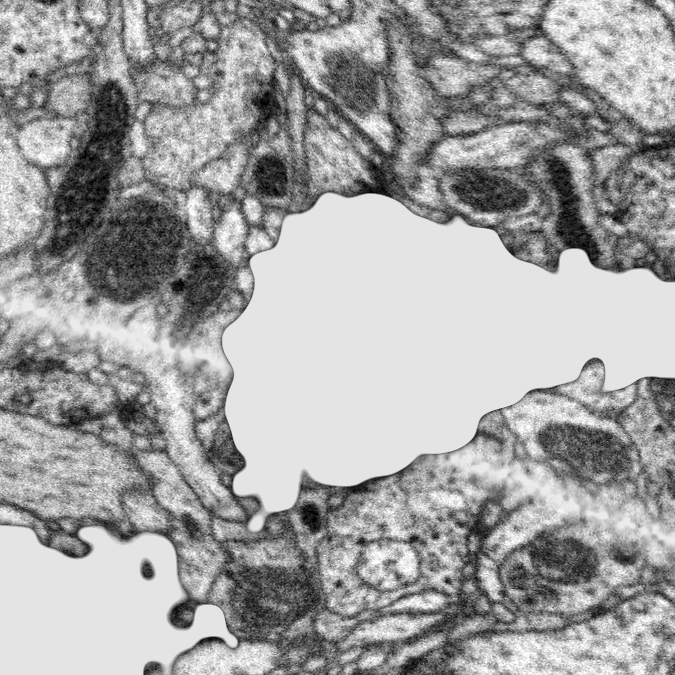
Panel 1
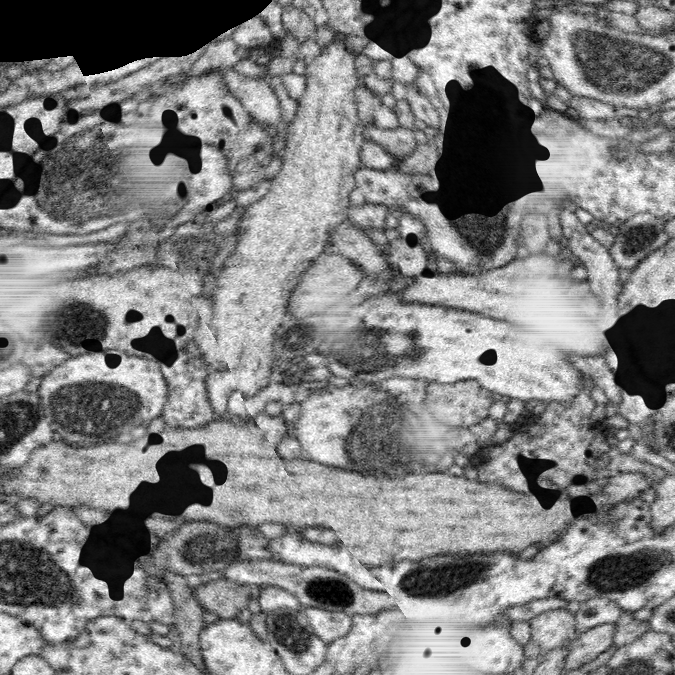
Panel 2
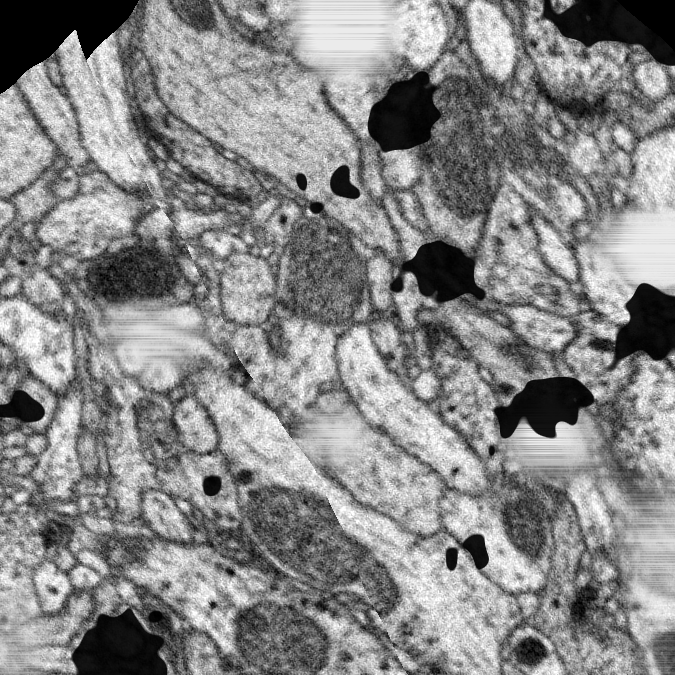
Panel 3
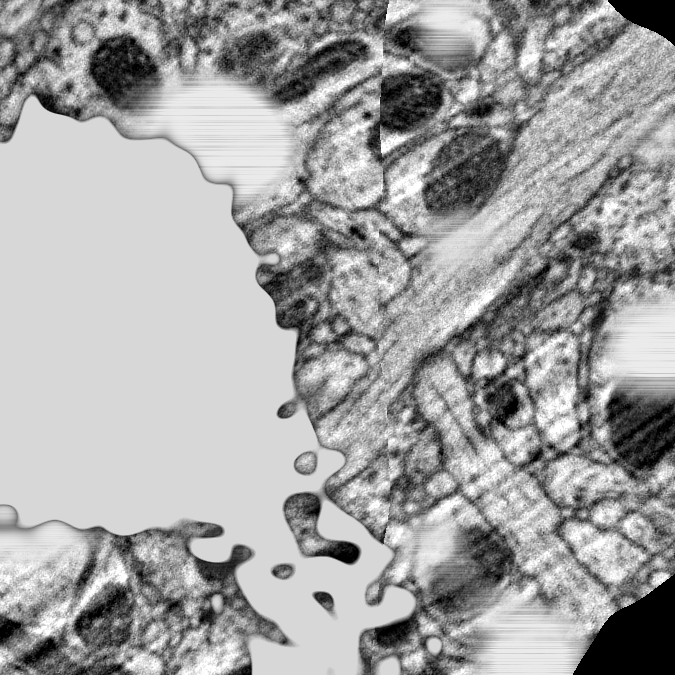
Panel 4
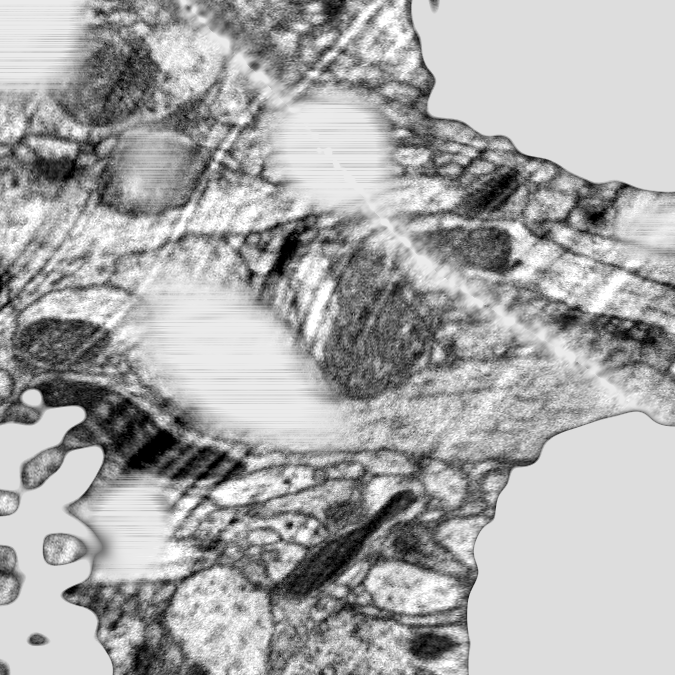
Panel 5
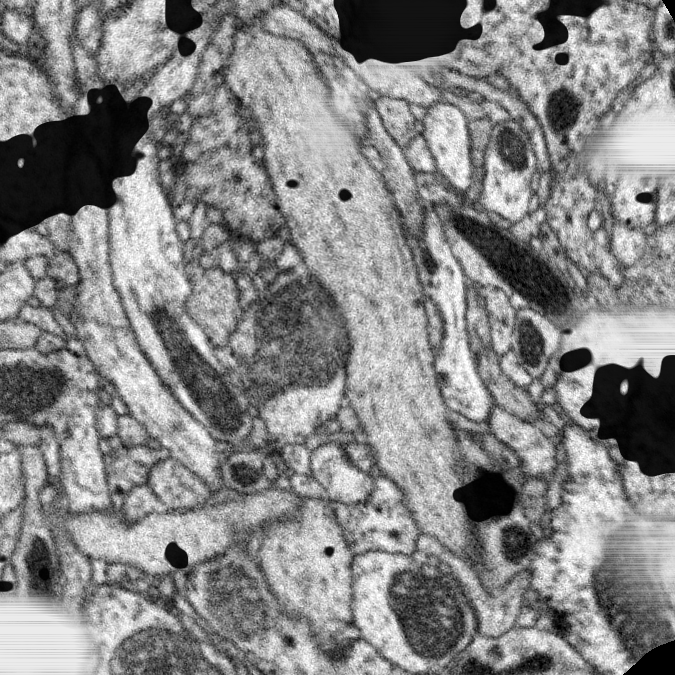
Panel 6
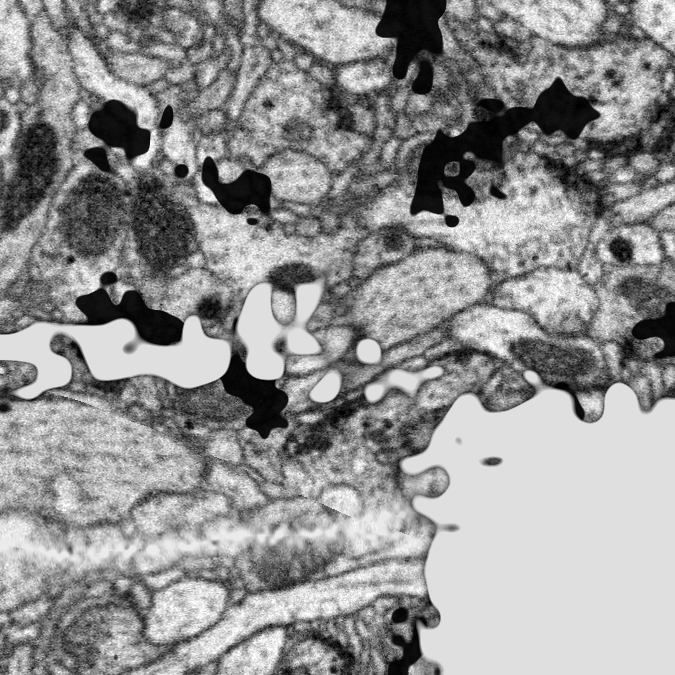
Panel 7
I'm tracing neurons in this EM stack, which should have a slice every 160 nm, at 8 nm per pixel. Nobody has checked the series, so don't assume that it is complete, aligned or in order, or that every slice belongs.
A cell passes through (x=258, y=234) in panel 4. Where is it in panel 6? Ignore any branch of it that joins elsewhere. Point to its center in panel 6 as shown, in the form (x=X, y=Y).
(x=175, y=487)

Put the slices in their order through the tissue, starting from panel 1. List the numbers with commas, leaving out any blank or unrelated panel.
1, 7, 3, 5, 6, 2, 4

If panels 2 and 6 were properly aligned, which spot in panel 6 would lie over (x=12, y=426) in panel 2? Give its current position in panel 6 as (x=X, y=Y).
(x=477, y=670)

